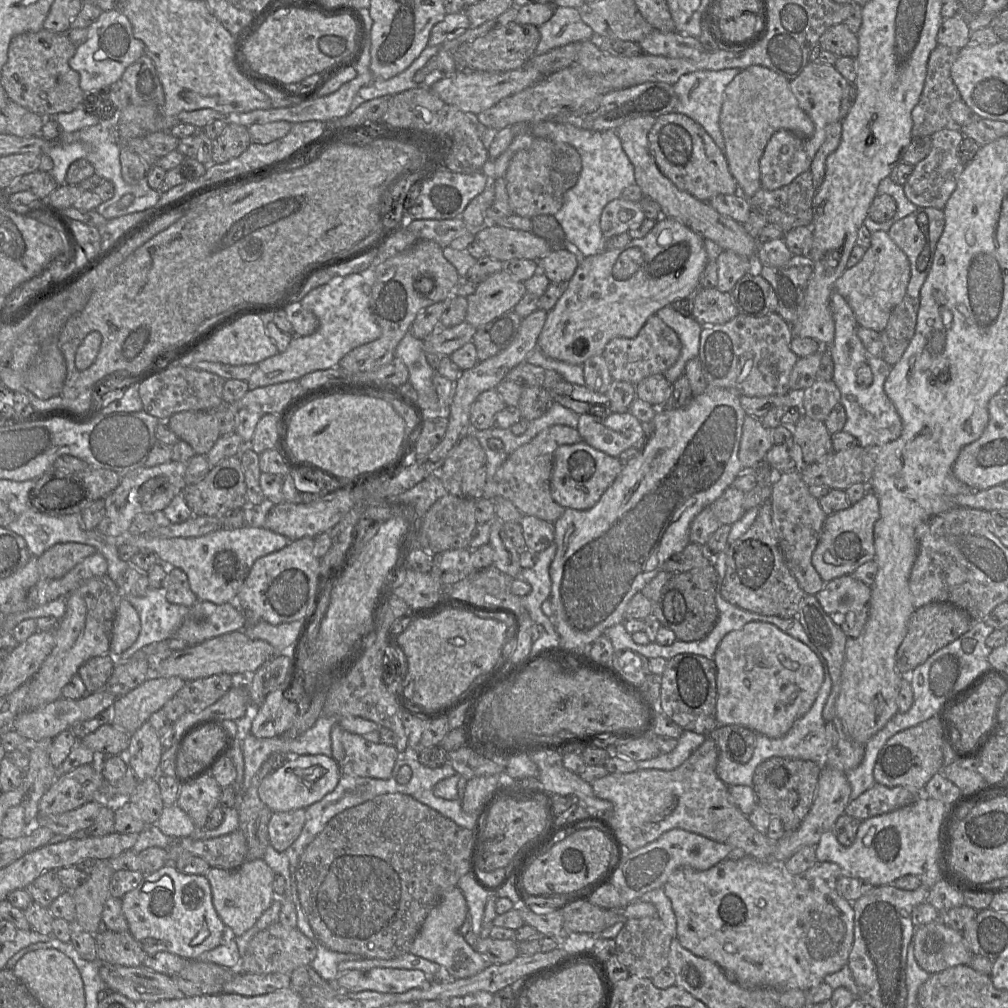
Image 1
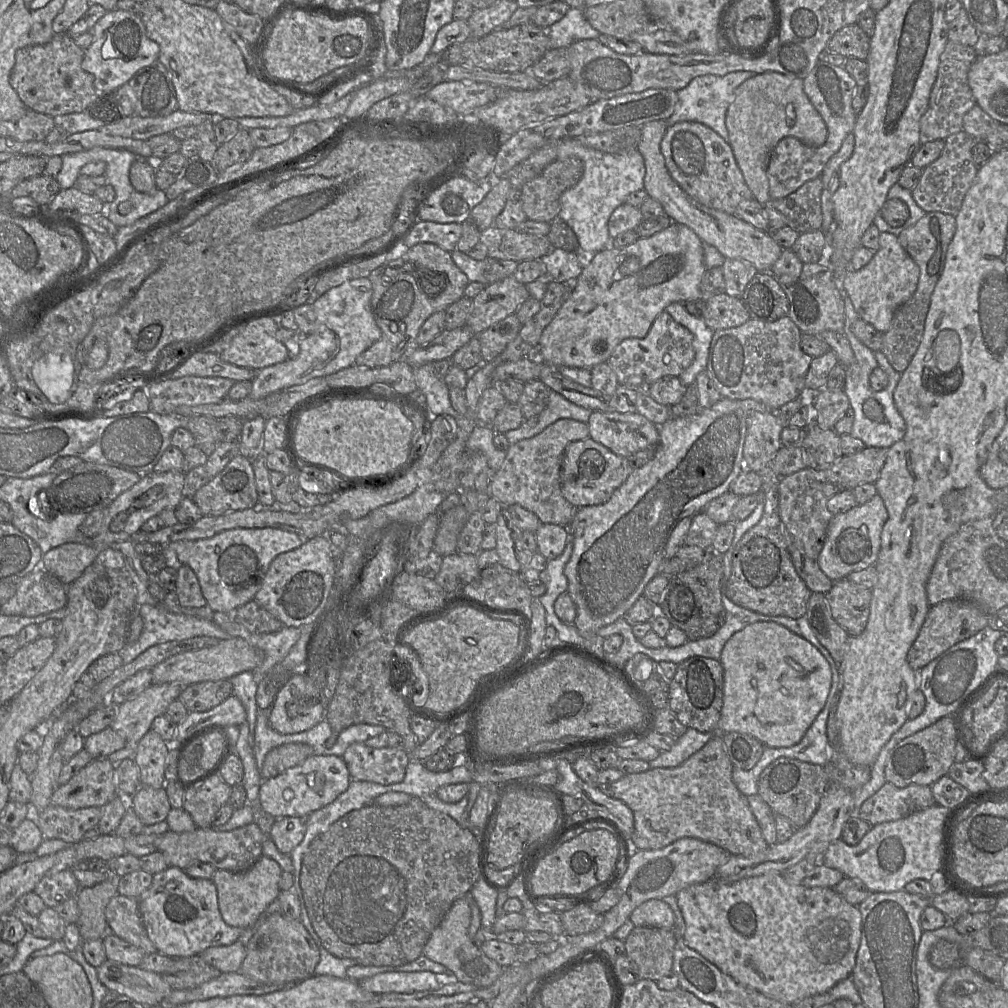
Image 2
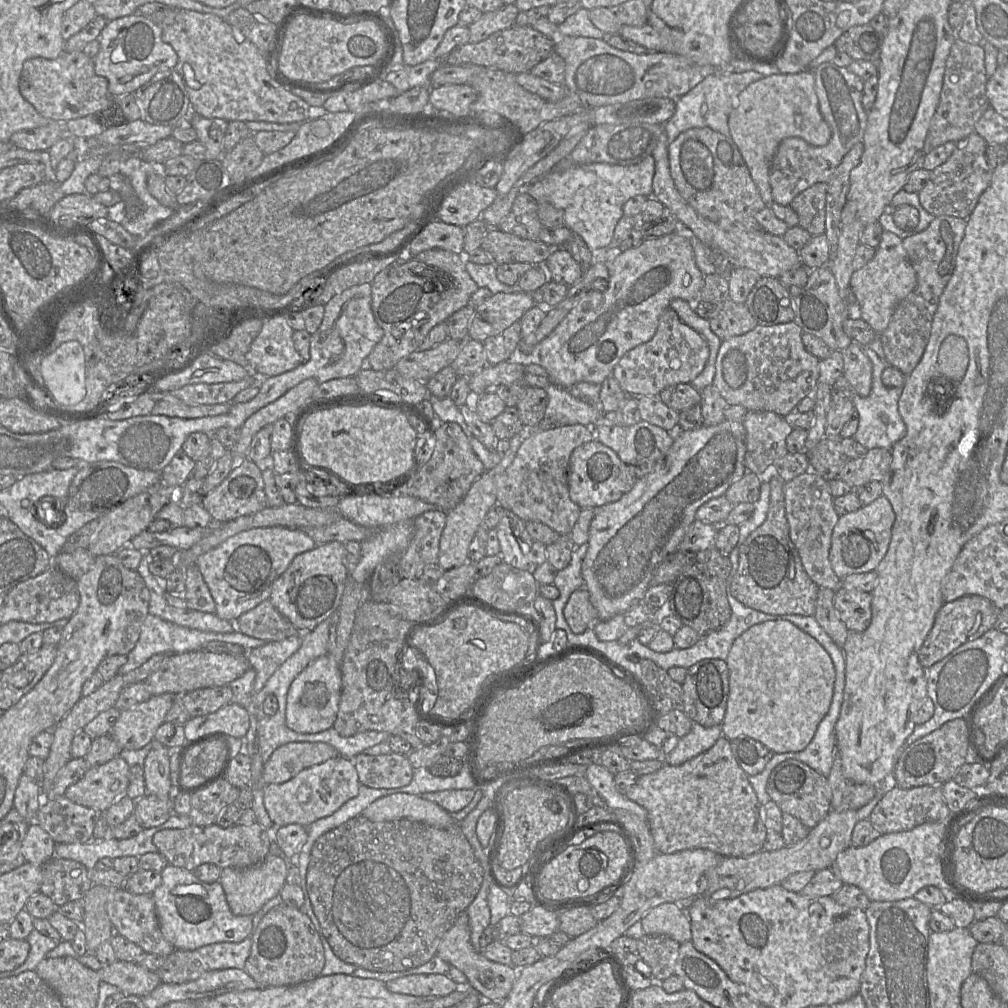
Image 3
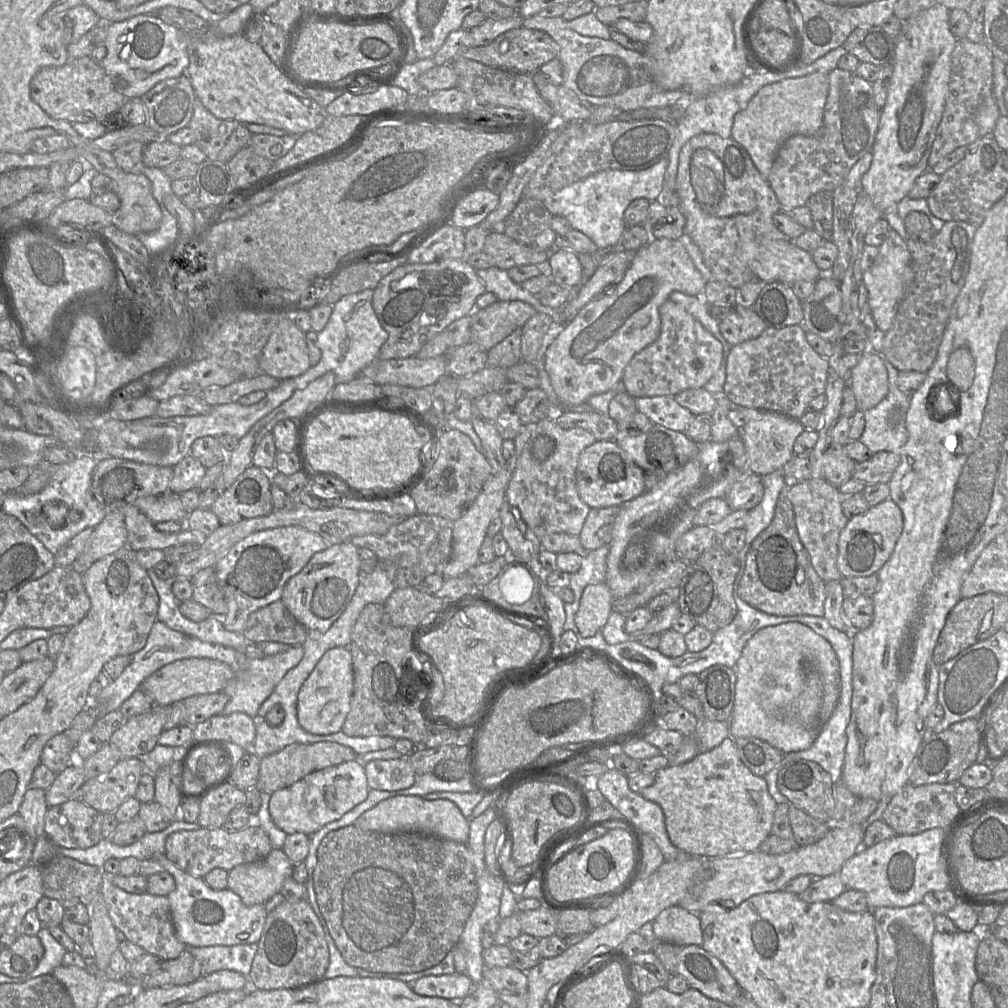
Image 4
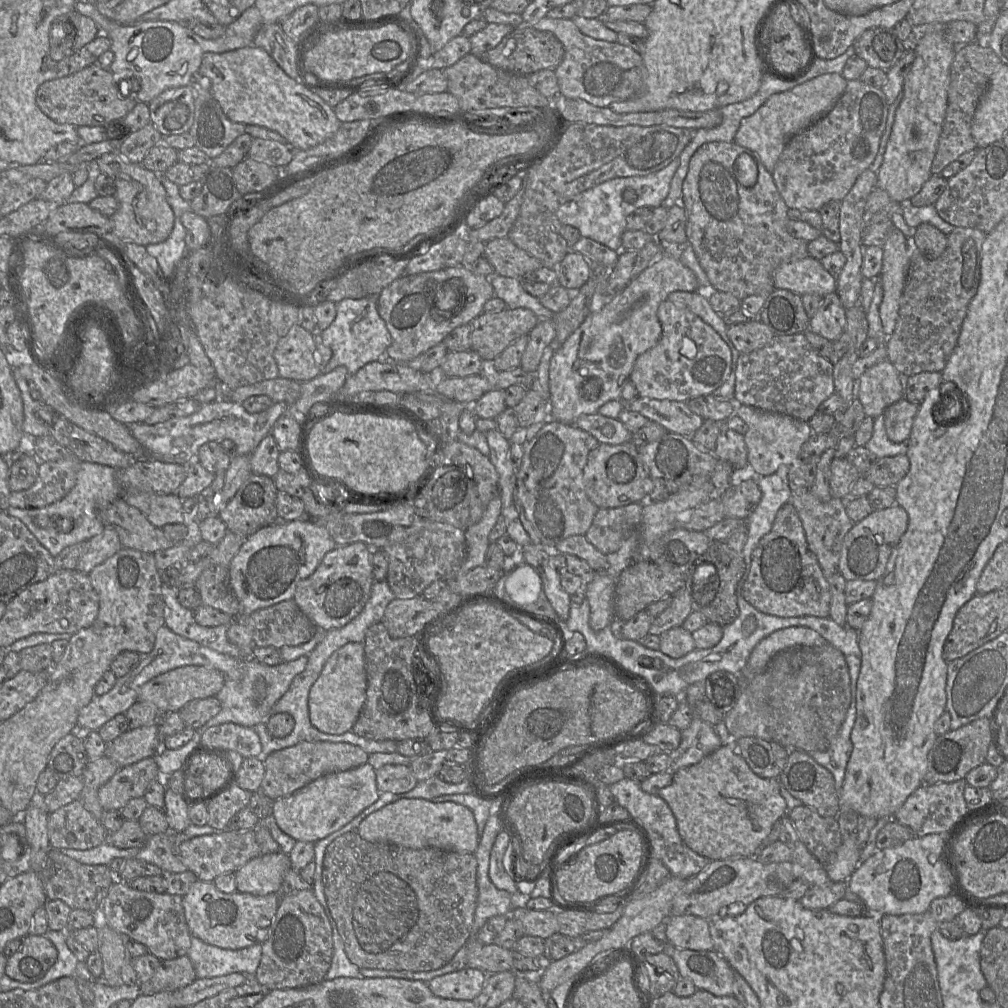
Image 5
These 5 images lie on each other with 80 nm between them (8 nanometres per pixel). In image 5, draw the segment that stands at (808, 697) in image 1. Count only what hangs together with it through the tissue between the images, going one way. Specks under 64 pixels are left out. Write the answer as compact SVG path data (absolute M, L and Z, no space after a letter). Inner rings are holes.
M792 626L779 629L763 638L753 648L743 669L744 679L752 678L763 671L779 652L793 647L814 647L828 643L820 634L809 627Z

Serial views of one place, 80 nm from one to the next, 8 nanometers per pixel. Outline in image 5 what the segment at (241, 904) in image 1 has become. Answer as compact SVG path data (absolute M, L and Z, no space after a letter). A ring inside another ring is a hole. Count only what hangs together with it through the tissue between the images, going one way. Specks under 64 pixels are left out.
M283 852L261 855L234 873L237 892L265 896L281 892L291 861Z

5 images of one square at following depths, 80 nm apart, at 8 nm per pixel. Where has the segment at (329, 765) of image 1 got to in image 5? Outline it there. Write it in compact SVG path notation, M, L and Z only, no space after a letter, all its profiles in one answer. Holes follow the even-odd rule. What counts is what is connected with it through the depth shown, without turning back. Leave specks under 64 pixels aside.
M364 764L357 768L324 775L294 794L273 802L278 827L296 842L316 843L351 822L380 796L375 769Z

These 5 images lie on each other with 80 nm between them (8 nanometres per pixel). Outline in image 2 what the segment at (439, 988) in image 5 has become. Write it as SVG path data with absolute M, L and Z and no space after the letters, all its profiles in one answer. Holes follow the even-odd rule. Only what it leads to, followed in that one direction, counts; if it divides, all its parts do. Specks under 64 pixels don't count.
M430 971L383 972L357 981L361 988L373 994L413 993L437 990L443 985Z

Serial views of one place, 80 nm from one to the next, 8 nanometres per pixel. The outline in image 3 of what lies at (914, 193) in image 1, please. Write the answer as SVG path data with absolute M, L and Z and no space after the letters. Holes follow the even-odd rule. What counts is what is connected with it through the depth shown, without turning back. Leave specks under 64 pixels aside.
M972 133L957 143L959 146L942 165L931 171L930 180L918 192L923 208L935 217L952 216L967 219L975 209L981 194L991 183L994 169L987 160L986 140L977 133Z

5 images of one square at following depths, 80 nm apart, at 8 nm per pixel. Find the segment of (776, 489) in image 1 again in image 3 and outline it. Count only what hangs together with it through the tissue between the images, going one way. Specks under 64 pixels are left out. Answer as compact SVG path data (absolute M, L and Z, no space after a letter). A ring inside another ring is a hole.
M807 472L783 484L786 518L789 525L789 536L794 544L802 565L819 588L837 591L841 579L832 569L829 559L832 532L840 516L836 513L828 481L816 472Z

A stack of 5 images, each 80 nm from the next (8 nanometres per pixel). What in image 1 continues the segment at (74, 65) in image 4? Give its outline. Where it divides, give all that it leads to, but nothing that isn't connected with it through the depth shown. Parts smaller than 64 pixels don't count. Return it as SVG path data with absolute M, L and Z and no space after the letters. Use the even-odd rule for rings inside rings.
M47 29L26 32L12 38L8 49L8 60L1 71L1 85L12 102L44 117L53 117L58 113L68 113L81 106L85 92L80 87L80 75L73 70L69 61L77 46L65 33L56 33Z

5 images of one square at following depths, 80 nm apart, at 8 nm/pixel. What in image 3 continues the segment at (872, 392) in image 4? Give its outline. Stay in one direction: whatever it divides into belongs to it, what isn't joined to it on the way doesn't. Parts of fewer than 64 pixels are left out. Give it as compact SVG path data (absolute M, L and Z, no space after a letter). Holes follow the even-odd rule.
M852 342L850 346L840 351L844 363L844 376L851 384L854 392L866 397L872 390L872 363L859 347L859 343Z

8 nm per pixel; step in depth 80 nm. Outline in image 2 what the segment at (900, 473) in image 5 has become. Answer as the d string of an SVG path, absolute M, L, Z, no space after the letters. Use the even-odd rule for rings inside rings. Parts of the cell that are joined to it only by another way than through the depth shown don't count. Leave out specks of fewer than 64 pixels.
M865 447L858 453L843 455L827 469L815 471L815 476L820 482L829 482L847 490L875 483L885 463L886 452L886 448Z

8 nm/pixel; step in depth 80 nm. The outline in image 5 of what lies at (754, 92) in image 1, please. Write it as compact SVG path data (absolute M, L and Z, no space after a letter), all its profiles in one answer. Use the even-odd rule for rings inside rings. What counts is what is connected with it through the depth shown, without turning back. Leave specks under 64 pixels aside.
M827 73L771 95L755 113L741 120L734 142L756 152L772 173L788 140L824 117L842 95L846 84L847 79L842 73Z

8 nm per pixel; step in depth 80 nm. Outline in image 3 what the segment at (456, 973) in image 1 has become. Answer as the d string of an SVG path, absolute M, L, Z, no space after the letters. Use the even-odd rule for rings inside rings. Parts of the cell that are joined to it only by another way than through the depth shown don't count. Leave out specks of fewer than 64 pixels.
M466 910L460 913L453 926L444 934L438 946L436 956L456 967L467 977L468 985L473 987L484 1001L502 1002L509 995L517 969L490 961L481 952L476 951L470 941L470 925Z

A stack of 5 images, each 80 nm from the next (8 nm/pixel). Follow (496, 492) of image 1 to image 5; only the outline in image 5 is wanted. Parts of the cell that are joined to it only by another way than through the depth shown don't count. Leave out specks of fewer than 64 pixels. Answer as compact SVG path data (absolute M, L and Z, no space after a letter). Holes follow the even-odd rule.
M554 419L523 444L521 466L516 471L517 496L540 544L549 550L570 536L585 536L599 510L588 498L583 482L588 454L598 444L590 433Z

